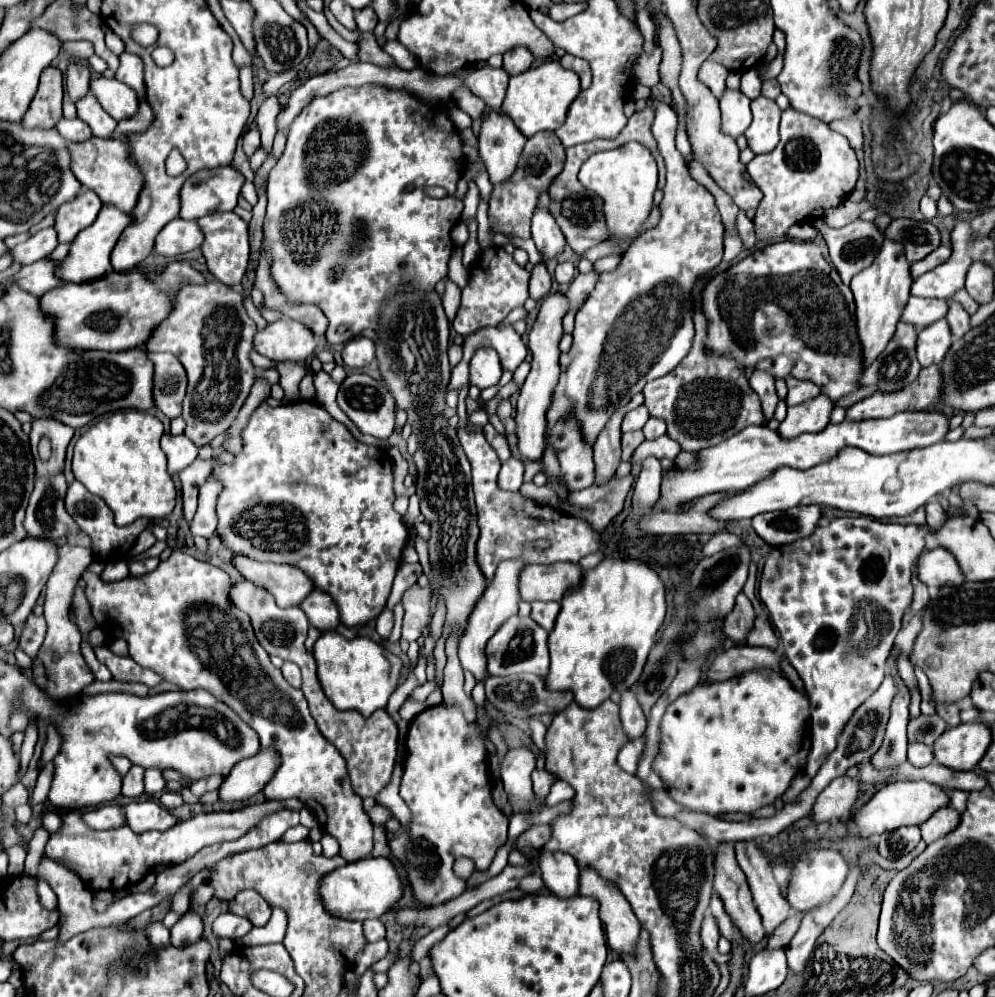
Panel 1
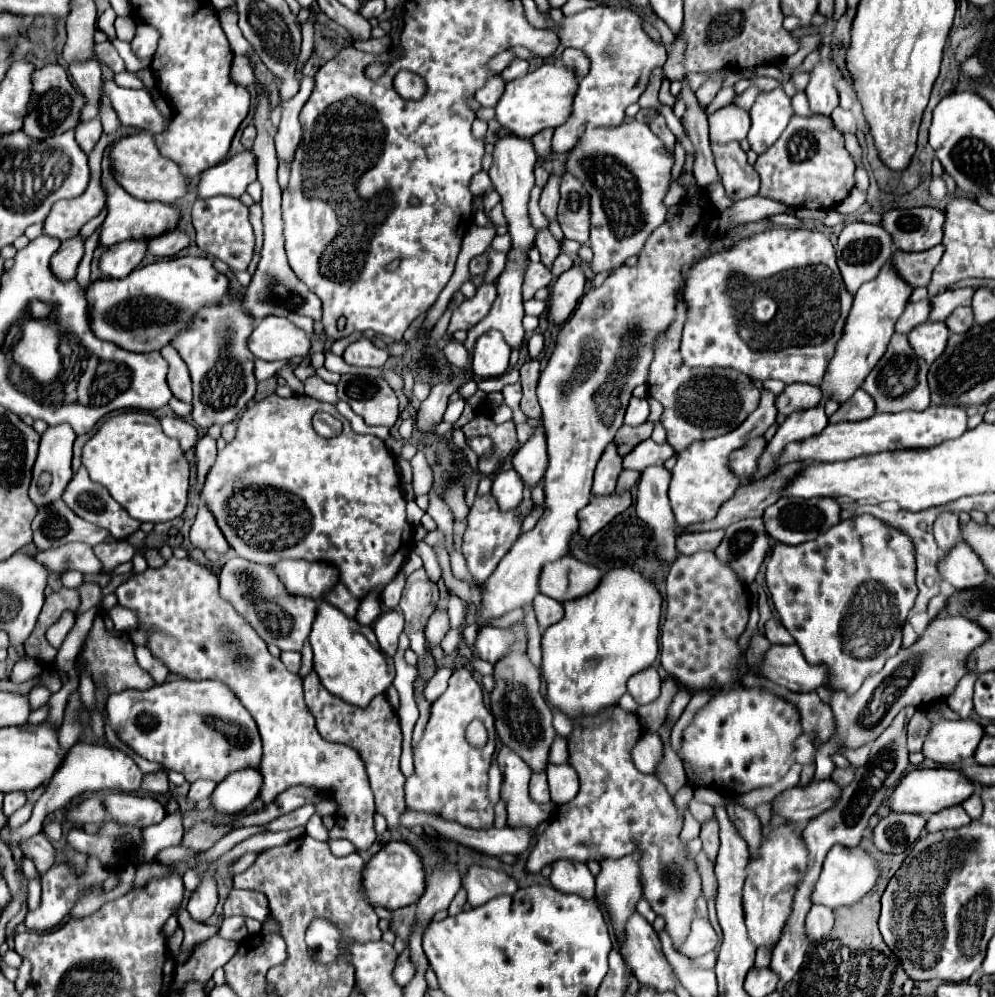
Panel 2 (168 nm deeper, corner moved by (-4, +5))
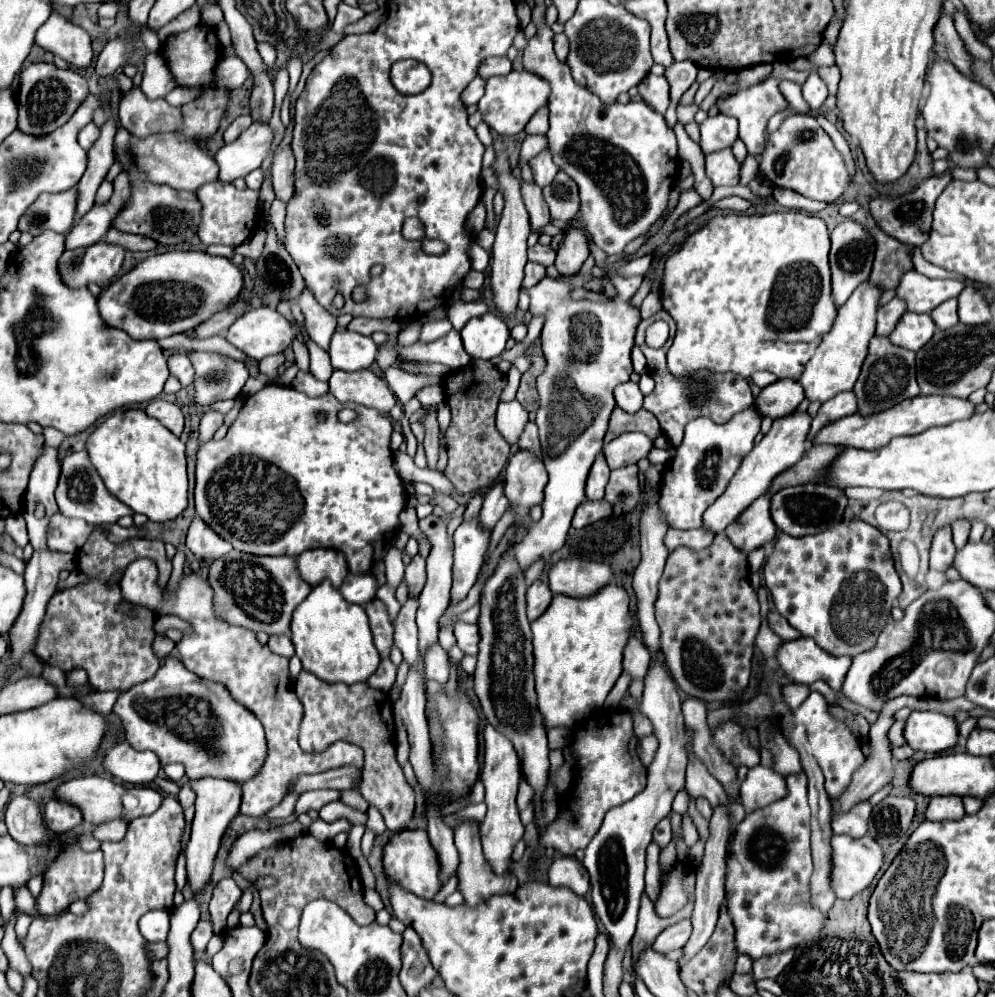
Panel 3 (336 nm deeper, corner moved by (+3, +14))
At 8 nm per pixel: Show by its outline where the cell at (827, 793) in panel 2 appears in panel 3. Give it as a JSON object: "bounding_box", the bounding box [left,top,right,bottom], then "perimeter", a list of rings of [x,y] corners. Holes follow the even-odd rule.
{"bounding_box":[740,766,788,812],"perimeter":[[[766,766],[752,768],[740,788],[740,800],[746,812],[754,812],[756,808],[770,806],[786,798],[786,794],[788,794],[786,780]]]}

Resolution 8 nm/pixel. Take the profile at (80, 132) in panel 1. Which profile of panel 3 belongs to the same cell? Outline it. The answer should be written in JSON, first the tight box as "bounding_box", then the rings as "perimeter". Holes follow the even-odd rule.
{"bounding_box":[78,122,100,150],"perimeter":[[[90,122],[90,124],[84,126],[84,128],[80,130],[80,134],[78,134],[78,142],[80,142],[80,146],[82,146],[84,150],[88,150],[88,148],[94,144],[94,140],[96,140],[98,134],[100,134],[98,126],[96,126],[94,122]]]}

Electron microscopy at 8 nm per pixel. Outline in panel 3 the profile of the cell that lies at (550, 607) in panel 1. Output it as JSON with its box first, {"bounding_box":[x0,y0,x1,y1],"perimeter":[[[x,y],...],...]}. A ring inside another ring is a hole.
{"bounding_box":[526,580,552,622],"perimeter":[[[536,580],[526,592],[526,602],[528,602],[528,620],[532,622],[546,612],[546,608],[552,602],[552,592],[544,582]]]}

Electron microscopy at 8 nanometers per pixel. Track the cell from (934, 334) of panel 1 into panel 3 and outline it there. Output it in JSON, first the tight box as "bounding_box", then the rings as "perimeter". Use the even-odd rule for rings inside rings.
{"bounding_box":[890,312,934,352],"perimeter":[[[906,312],[898,326],[894,328],[894,332],[890,334],[892,344],[902,346],[906,350],[914,350],[918,352],[934,334],[934,320],[930,318],[930,314],[914,314],[914,312]]]}

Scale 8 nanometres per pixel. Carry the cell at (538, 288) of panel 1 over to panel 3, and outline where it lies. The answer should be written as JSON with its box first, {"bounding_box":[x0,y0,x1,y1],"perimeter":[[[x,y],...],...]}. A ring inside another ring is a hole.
{"bounding_box":[522,182,550,234],"perimeter":[[[522,182],[522,196],[524,196],[524,204],[526,204],[526,210],[530,214],[530,226],[532,226],[532,232],[540,234],[542,228],[546,224],[550,224],[550,212],[548,212],[548,206],[542,198],[542,190],[536,186],[536,184],[526,184]]]}

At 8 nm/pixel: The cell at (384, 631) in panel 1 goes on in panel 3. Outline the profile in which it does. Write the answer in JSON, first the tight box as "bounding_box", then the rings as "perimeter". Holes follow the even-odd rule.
{"bounding_box":[384,548,404,588],"perimeter":[[[390,548],[388,554],[384,556],[384,564],[386,564],[386,582],[392,588],[398,588],[402,578],[404,578],[404,562],[402,562],[402,550],[398,548]]]}

